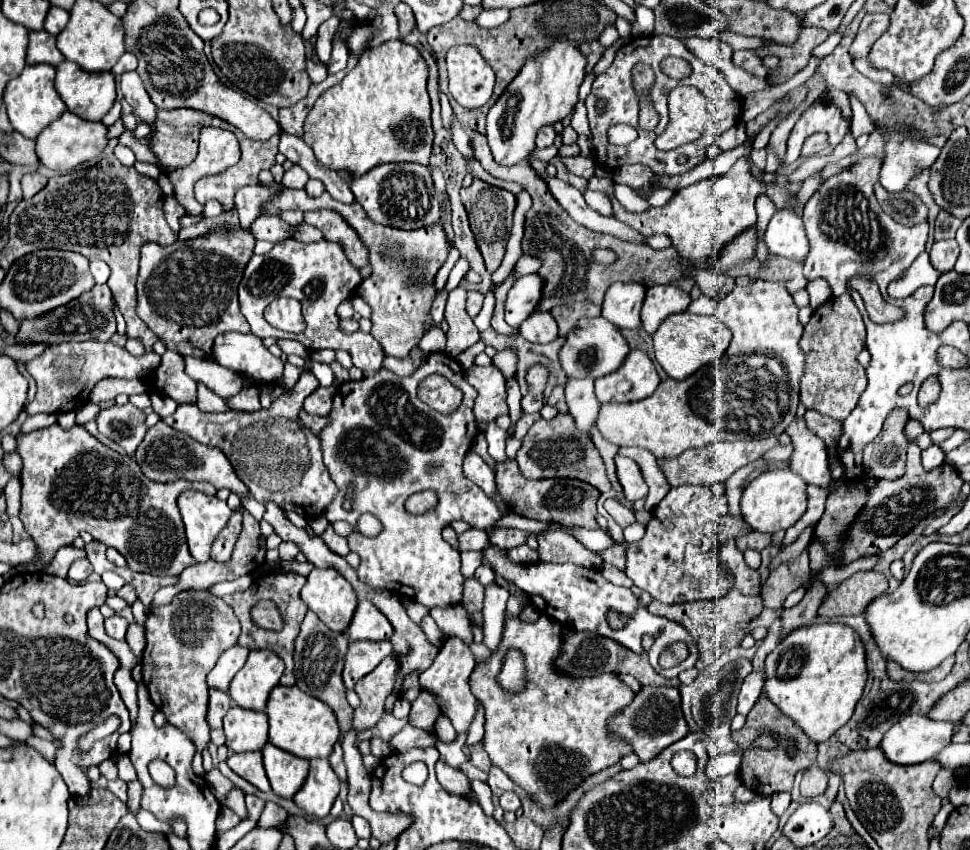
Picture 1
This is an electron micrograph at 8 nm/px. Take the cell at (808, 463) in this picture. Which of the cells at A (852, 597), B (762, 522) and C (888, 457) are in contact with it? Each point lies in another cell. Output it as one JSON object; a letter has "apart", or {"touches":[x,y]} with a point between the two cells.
{"A":"apart","B":{"touches":[798,474]},"C":"apart"}

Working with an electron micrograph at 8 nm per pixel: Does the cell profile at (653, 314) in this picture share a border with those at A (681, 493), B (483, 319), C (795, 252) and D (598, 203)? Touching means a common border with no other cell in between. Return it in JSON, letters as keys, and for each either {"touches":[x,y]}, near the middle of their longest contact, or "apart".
{"A":"apart","B":"apart","C":"apart","D":"apart"}

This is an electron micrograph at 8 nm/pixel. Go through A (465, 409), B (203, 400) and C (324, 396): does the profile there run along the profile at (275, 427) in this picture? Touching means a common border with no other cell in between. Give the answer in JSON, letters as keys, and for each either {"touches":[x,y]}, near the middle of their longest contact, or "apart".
{"A":{"touches":[328,473]},"B":{"touches":[210,412]},"C":{"touches":[308,395]}}

